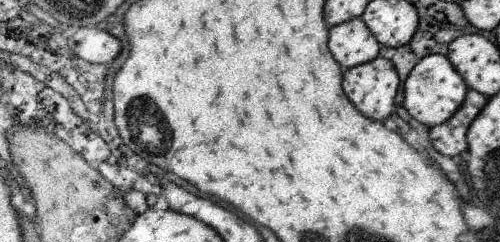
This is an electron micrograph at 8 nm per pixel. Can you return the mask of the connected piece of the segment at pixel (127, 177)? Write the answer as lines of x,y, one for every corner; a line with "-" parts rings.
100,163
98,165
100,173
110,182
114,187
127,193
132,189
141,191
145,195
154,193
160,195
162,189
156,179
152,179
149,175
141,174
130,167
122,165
110,165
110,163

